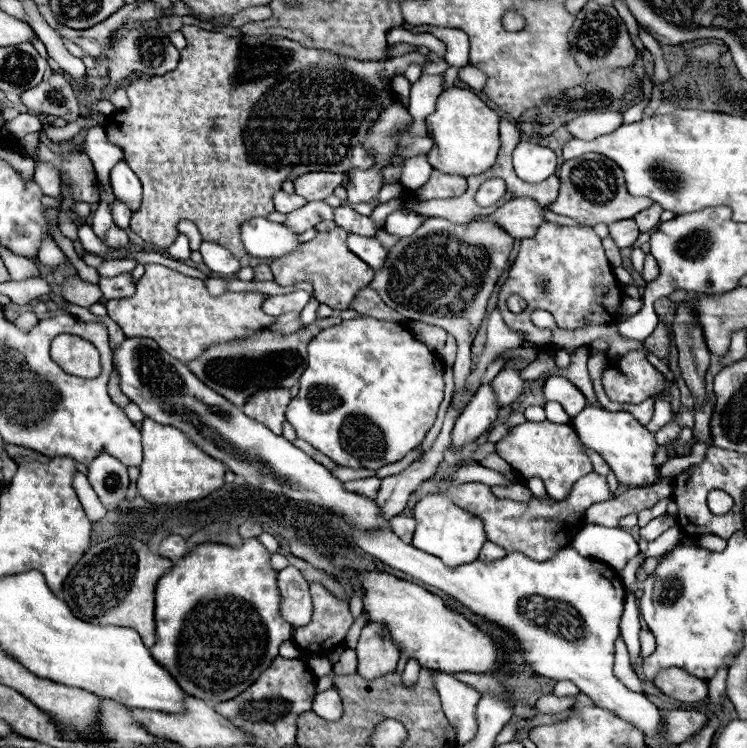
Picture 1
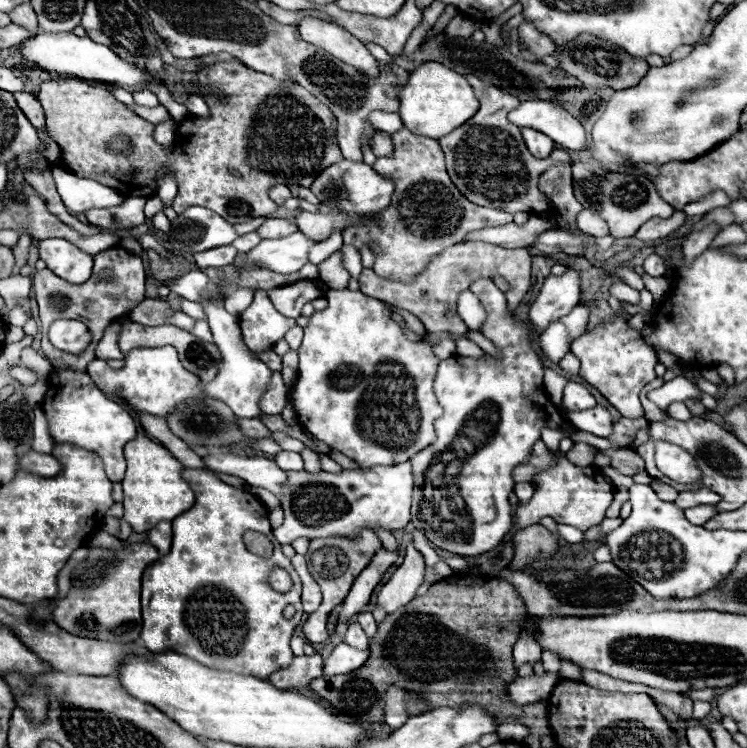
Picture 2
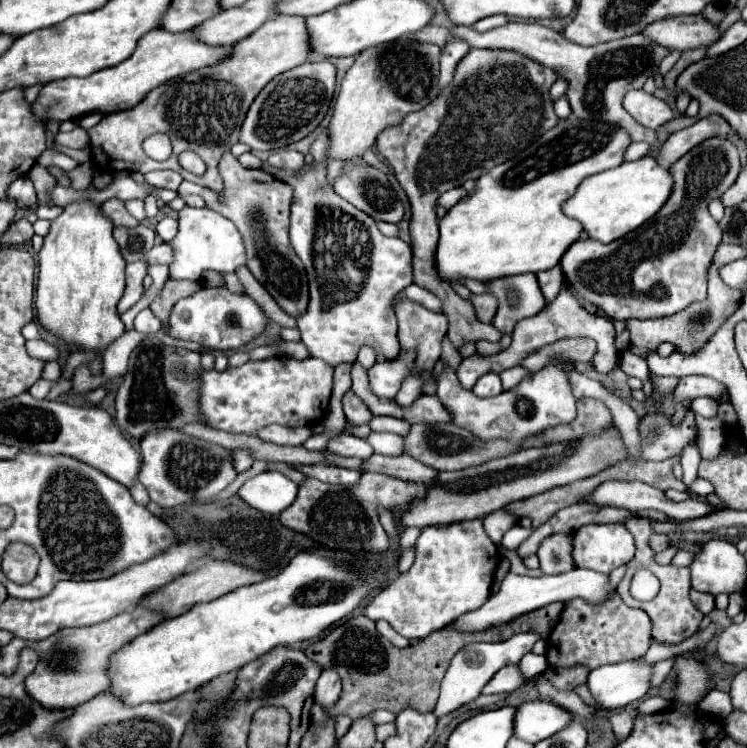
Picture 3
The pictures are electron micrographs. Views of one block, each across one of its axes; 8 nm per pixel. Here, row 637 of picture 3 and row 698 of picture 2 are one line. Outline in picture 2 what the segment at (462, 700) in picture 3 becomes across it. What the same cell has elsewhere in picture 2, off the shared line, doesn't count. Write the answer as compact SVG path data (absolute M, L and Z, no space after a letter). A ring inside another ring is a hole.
M542 674L542 676L528 676L528 678L516 678L516 682L512 682L508 686L508 694L516 704L532 704L538 700L546 700L548 694L552 692L552 686L556 686L556 682L560 680L558 674Z

